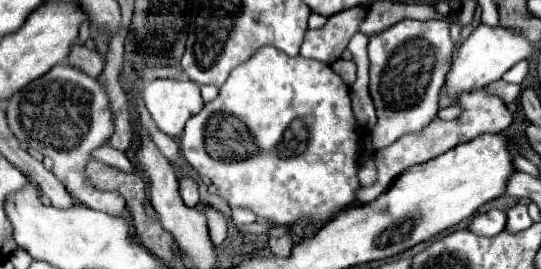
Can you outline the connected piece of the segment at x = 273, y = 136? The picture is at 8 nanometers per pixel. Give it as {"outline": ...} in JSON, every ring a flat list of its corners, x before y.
{"outline":[[263,46,261,50,257,50,257,54,253,54,253,58,249,58,249,62,243,62,241,66,237,66,229,74,227,82,221,86,219,96,213,102,207,102,199,114,189,118,179,144,181,144,181,152,183,152,185,160,201,176,207,176,217,186,217,194,223,200,227,200,227,204,231,208,249,208,259,218,265,218,277,226,287,226,287,224,293,224,297,220,309,220,315,224,325,224,335,214,339,214,341,210,345,210,357,202,355,192,361,188,361,182,357,178,357,170,359,170,357,160,359,160,359,144,361,144,362,135,357,124,353,110,351,110,349,86,327,64,323,64,319,60,309,60,303,56,287,56,287,54,281,54,281,50,277,50,277,48]]}

